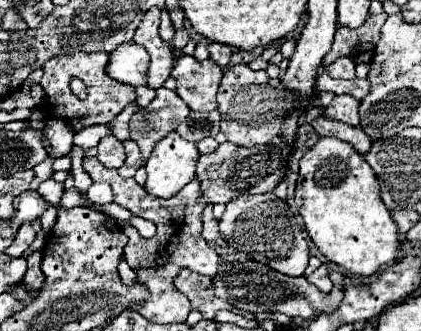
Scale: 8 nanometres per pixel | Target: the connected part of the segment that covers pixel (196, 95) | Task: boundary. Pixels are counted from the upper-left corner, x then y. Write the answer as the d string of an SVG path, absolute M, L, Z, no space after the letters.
M181 55L173 67L177 95L189 105L191 111L217 109L217 91L223 69L213 59L197 61L193 55Z

